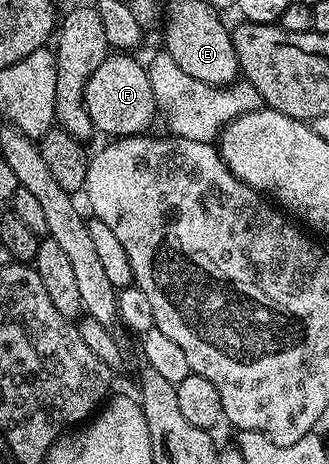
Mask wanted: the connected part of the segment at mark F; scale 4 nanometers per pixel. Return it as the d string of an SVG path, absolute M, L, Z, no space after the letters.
M117 52L105 59L89 78L85 89L85 107L98 131L109 136L141 136L159 113L157 97L151 88L148 69L125 52Z

